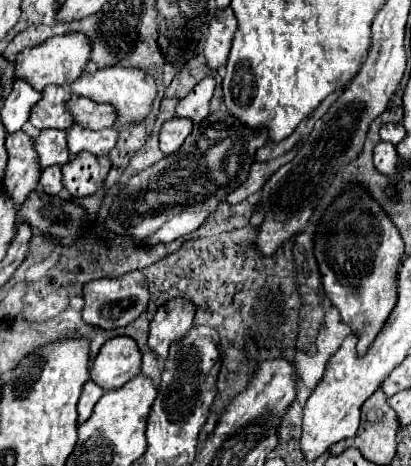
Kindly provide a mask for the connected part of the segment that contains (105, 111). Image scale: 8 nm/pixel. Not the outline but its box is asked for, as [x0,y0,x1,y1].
[68,96,118,130]

